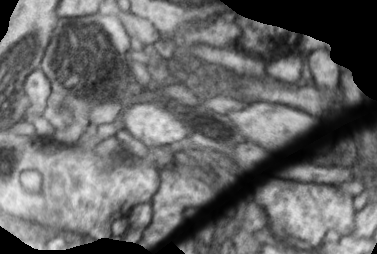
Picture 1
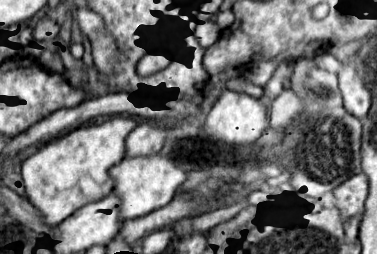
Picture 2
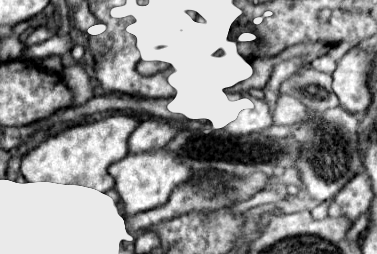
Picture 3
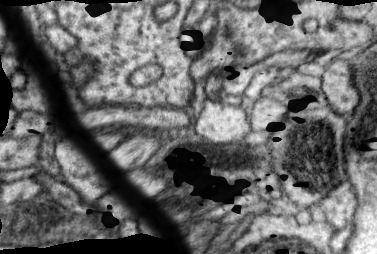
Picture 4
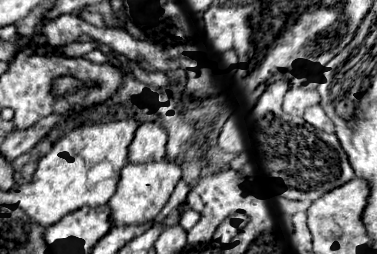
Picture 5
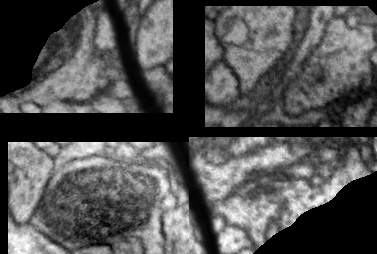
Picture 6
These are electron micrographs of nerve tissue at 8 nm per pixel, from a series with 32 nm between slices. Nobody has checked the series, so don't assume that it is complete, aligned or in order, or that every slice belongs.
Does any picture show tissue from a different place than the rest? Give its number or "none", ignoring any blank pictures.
none

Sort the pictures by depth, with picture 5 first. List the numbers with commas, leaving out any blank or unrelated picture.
5, 6, 1, 2, 4, 3

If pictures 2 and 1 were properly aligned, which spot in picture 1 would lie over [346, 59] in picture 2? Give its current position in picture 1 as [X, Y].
[26, 122]

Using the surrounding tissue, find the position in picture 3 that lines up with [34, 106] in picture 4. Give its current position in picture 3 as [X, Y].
[0, 121]

